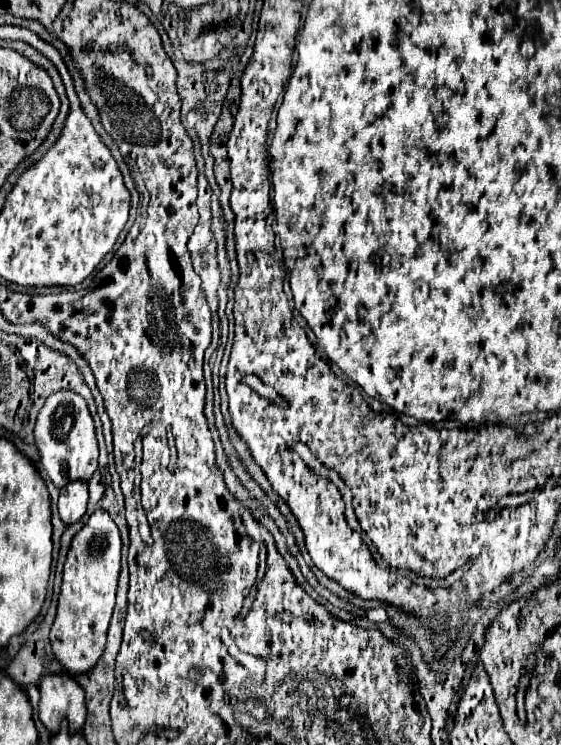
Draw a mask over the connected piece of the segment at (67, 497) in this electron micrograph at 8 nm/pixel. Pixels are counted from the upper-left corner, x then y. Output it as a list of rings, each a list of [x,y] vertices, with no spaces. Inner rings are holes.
[[[86,481],[68,483],[66,487],[60,489],[60,499],[58,499],[60,519],[66,525],[78,523],[86,513],[86,503],[88,503],[88,483]]]

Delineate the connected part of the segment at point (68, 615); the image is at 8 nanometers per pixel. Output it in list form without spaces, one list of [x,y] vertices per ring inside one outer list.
[[[94,511],[86,525],[74,535],[66,563],[58,611],[50,631],[50,641],[58,661],[72,673],[82,673],[96,663],[106,645],[114,597],[120,577],[122,541],[116,523],[106,511]]]

